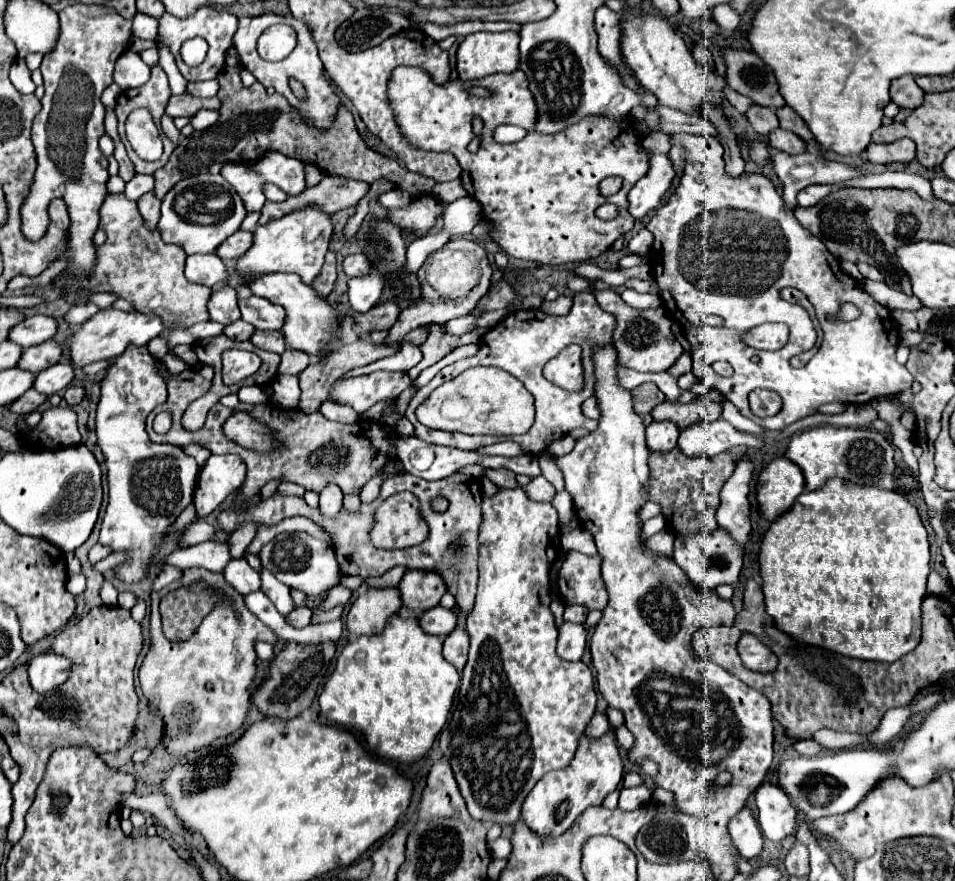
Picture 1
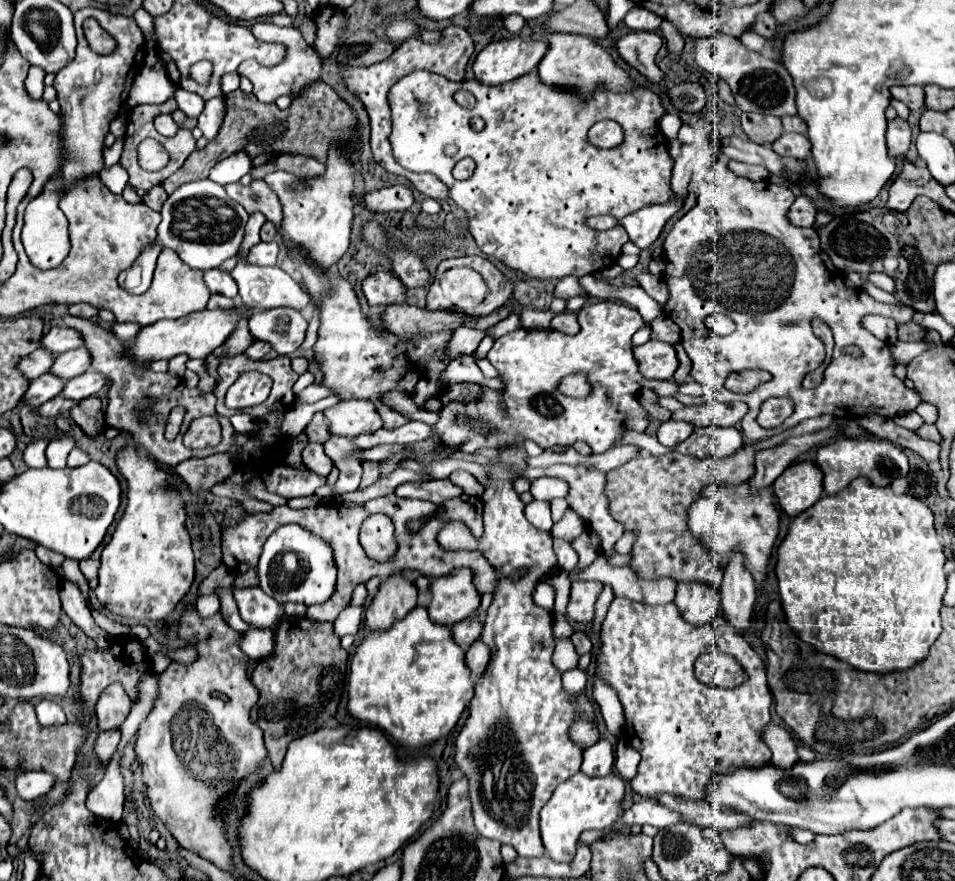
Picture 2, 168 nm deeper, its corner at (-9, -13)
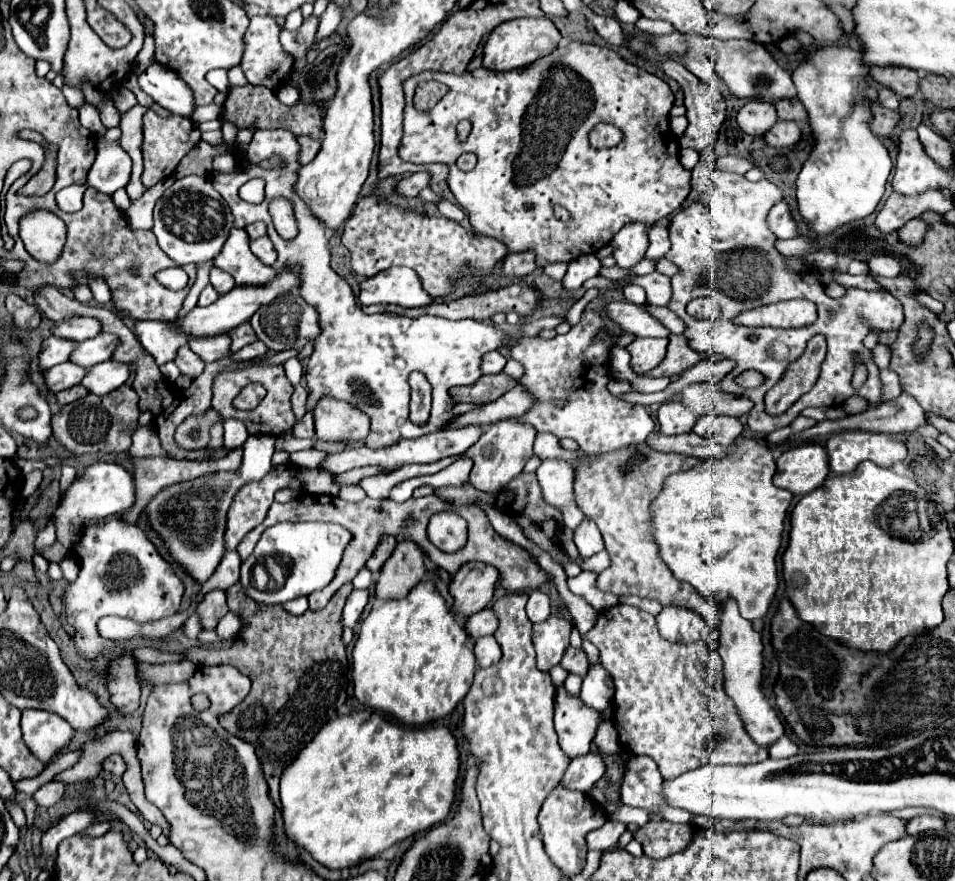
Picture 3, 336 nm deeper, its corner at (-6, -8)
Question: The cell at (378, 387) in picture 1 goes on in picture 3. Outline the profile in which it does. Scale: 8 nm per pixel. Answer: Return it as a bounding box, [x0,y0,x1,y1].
[314,397,370,441]

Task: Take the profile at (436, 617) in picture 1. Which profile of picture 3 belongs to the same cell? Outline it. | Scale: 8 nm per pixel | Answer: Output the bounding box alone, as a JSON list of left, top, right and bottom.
[466,609,498,639]

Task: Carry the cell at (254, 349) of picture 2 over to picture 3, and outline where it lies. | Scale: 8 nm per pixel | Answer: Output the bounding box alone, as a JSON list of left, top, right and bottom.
[228,321,256,351]

